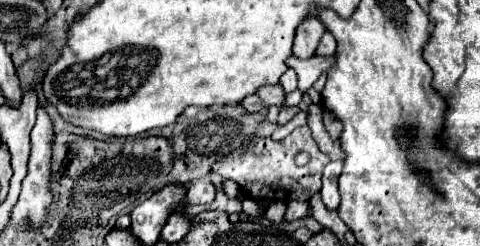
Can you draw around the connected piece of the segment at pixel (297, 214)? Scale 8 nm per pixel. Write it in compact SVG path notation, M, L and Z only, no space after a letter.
M290 200L287 202L286 220L291 222L309 215L308 202L298 202L297 200Z

